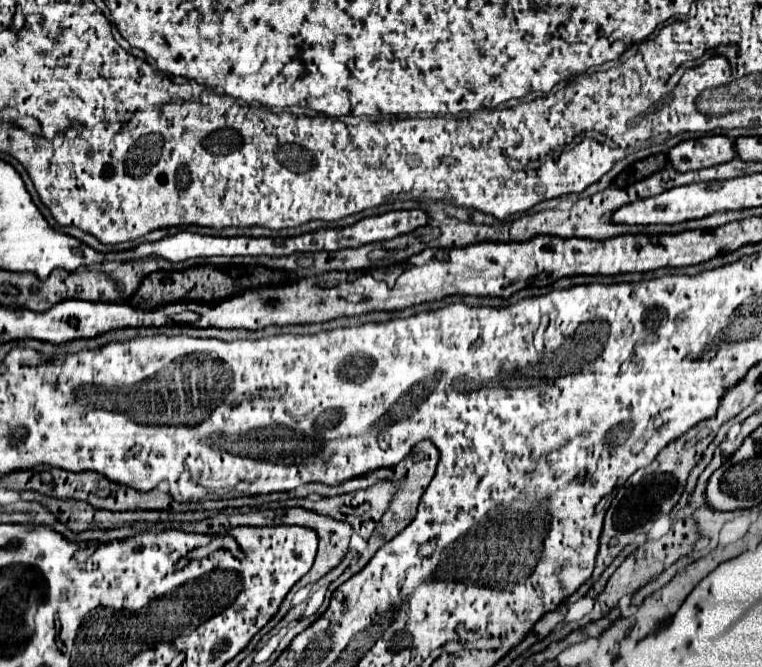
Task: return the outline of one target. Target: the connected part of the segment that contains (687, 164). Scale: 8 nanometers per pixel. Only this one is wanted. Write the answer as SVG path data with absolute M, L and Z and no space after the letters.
M705 135L699 139L683 141L669 153L671 165L681 173L727 163L733 157L735 157L733 141L723 135Z

